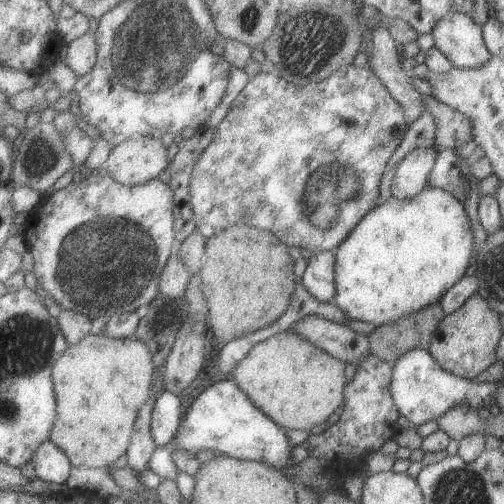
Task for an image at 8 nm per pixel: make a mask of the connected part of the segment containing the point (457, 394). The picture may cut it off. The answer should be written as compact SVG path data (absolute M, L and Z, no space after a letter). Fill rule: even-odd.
M411 350L394 364L391 392L401 415L419 427L429 421L445 416L451 408L467 404L475 410L499 407L497 402L498 382L483 382L481 386L472 379L460 377L439 364L438 359L429 350Z

